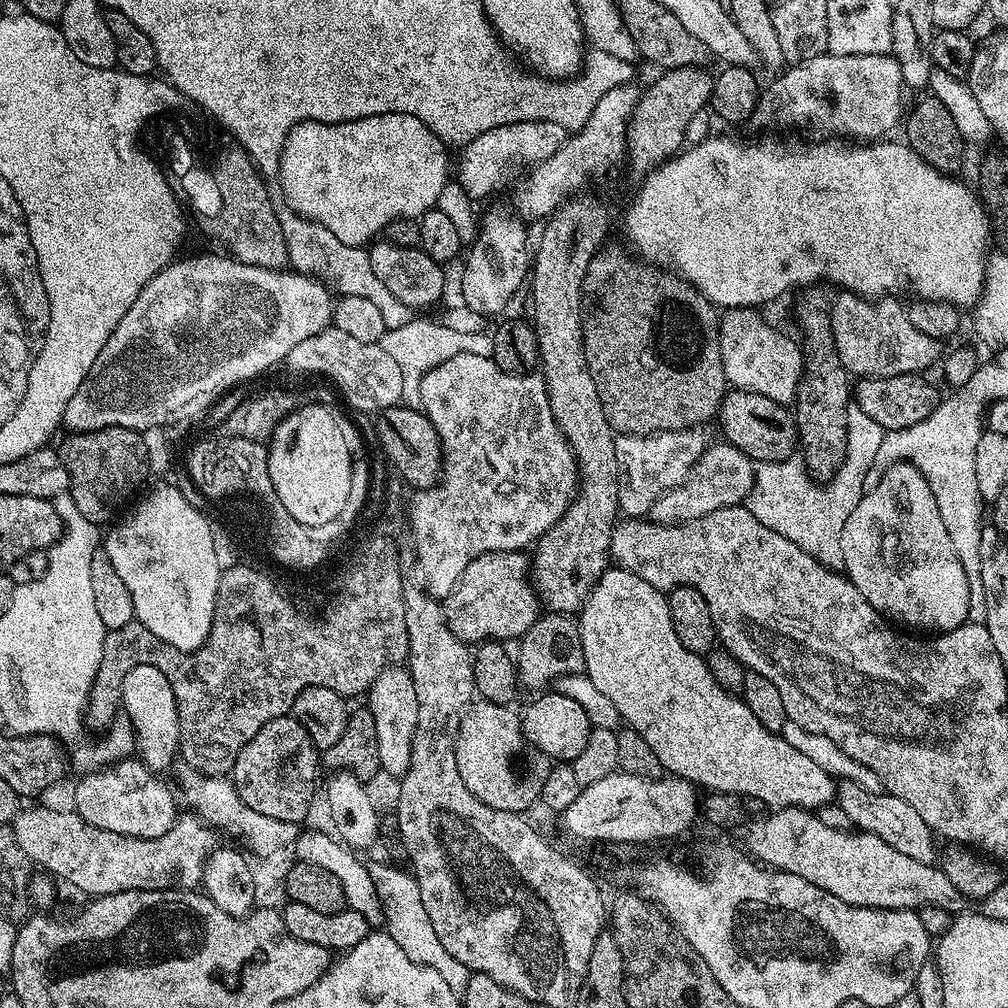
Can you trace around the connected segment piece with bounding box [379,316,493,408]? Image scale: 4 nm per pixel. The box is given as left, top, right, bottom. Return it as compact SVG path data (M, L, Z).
M420 316L412 319L405 326L385 331L379 344L402 370L401 403L409 408L420 408L422 378L434 366L449 361L454 354L468 353L479 357L492 357L493 354L493 340L489 333L485 331L472 334L454 332L439 321L426 320Z

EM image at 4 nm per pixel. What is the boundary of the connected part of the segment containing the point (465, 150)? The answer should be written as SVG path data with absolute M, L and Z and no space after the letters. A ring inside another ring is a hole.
M545 120L494 127L493 130L488 130L478 138L472 139L461 149L456 182L462 186L468 197L474 202L480 202L497 188L511 162L522 160L530 162L529 164L537 164L545 161L561 148L567 137L568 133L564 127Z

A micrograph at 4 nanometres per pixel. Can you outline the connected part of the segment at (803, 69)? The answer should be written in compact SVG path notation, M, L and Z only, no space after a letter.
M825 54L785 67L777 76L780 77L769 88L767 85L761 91L762 116L764 112L766 119L777 120L780 124L797 124L800 128L813 128L816 132L824 132L820 134L828 138L847 138L852 142L876 142L887 137L891 133L888 131L899 120L901 123L906 112L906 104L904 108L906 89L902 70L891 54L842 54L841 56Z

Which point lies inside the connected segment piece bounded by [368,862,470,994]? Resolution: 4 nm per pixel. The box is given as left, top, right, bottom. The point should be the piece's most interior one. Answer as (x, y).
(406, 921)

